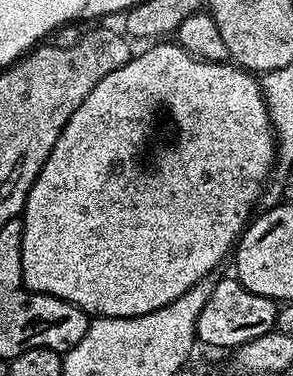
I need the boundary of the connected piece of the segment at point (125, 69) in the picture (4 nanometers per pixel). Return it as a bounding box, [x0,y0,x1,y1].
[20,40,276,318]

